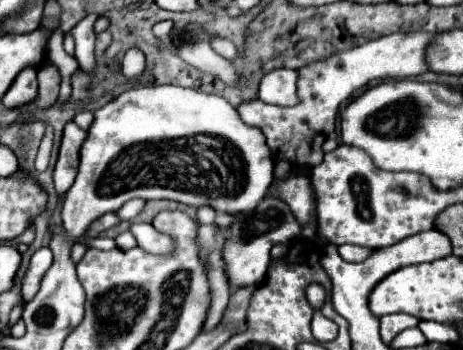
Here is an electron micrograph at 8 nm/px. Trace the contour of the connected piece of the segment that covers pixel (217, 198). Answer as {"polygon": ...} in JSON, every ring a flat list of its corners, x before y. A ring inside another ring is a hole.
{"polygon":[[182,86,134,88,134,90,128,90,128,92,120,94,118,98,114,98,112,102,108,102,104,108,100,108,94,114,94,122,92,122,92,126,88,130,88,138,82,144,82,150,80,150,80,166,78,166,76,182,72,184,70,192,66,192,66,200,64,200,64,206,62,206,62,220,64,220,62,226,64,226,66,234,72,240,76,240,76,238,80,238,86,232,90,222,94,222,96,218,100,218,106,212,116,212,124,202,128,202,132,198,142,198,142,200,166,198,166,200,176,200,176,202,182,202,182,204,188,204,188,206,196,206,196,208,210,206,216,212,224,212,224,214,244,214,244,212,254,210,262,202,262,198,266,196,272,180,274,180,274,162,272,162,272,154,268,150,268,144,266,144,266,138,264,138,262,130,244,124,240,120,238,112,236,112,236,108,232,104,228,104,222,96,206,94,206,92,198,92,194,88,182,88],[236,162,240,162,240,178,244,178,244,186,240,186,240,194,236,194]]}

